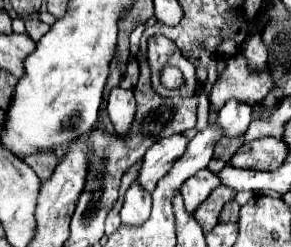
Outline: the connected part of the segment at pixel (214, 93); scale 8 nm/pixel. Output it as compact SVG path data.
M237 54L227 60L225 72L217 78L209 94L209 110L217 112L229 100L241 100L249 106L263 100L269 94L269 72L251 72L247 68L245 56Z

